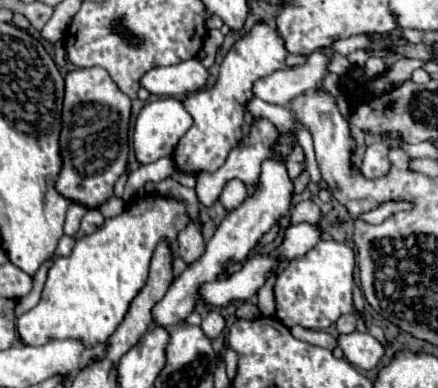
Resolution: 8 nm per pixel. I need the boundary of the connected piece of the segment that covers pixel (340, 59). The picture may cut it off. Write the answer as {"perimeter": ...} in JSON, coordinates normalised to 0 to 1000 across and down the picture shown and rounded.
{"perimeter":[[[751,142],[751,188],[788,193],[801,178],[801,162],[783,142]]]}

